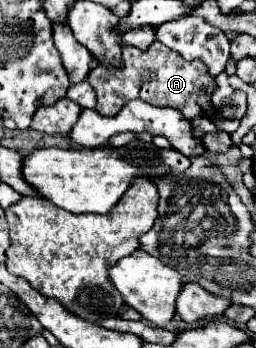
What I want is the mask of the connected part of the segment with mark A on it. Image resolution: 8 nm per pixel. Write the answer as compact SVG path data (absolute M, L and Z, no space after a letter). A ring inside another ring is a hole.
M155 40L151 48L147 48L147 52L139 52L139 48L131 48L129 44L123 44L121 64L123 66L119 68L107 68L107 64L97 64L95 68L91 68L87 76L87 82L97 92L95 110L101 116L115 116L129 100L139 98L153 106L175 108L185 116L185 120L191 122L193 118L205 114L203 108L199 108L197 104L199 96L203 92L211 96L217 88L215 80L207 72L207 66L201 60L191 60L191 62L183 60L183 56L179 56L175 50L167 48L165 44L159 44L159 40Z

